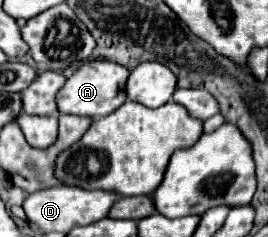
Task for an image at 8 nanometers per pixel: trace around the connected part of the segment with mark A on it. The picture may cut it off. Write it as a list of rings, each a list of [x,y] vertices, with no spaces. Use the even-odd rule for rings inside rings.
[[[94,60],[78,68],[66,84],[58,90],[56,104],[58,104],[58,114],[76,114],[76,116],[88,116],[88,118],[102,118],[114,112],[118,106],[126,102],[126,92],[124,84],[128,78],[128,70],[116,62],[106,62],[106,60]]]

